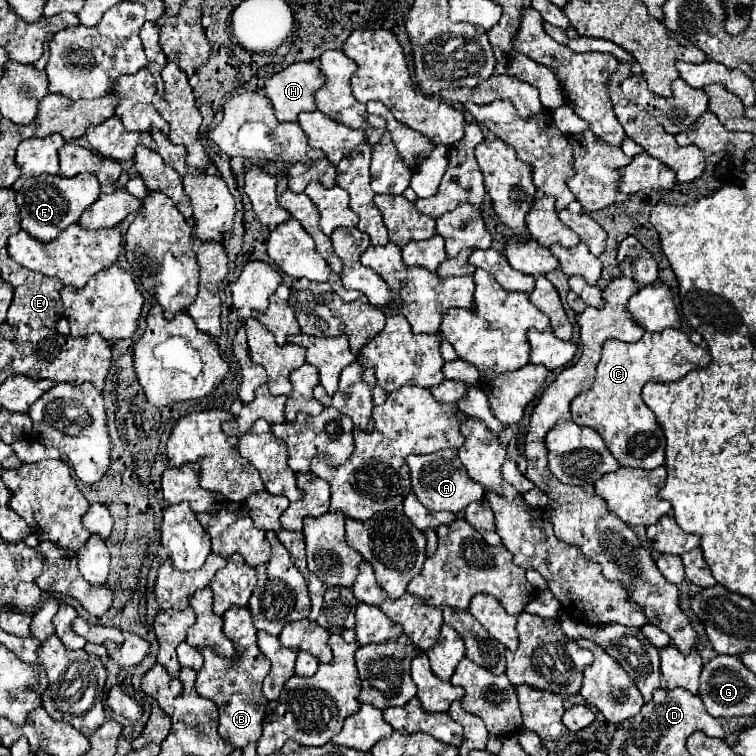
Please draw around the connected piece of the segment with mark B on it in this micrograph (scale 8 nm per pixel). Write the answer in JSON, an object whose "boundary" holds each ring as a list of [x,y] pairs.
{"boundary":[[[234,606],[222,618],[224,618],[224,634],[234,644],[236,656],[222,658],[208,646],[200,648],[204,666],[198,672],[196,690],[200,696],[210,698],[218,706],[218,712],[220,712],[218,734],[226,738],[234,748],[242,750],[250,742],[258,742],[262,734],[262,718],[268,706],[268,700],[262,694],[262,680],[270,672],[270,662],[262,656],[262,652],[256,646],[256,628],[252,624],[252,614],[248,608]]]}

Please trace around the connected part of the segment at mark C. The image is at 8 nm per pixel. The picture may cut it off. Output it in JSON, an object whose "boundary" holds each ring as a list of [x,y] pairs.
{"boundary":[[[666,328],[664,332],[646,332],[634,344],[608,340],[602,346],[602,358],[592,388],[576,396],[570,404],[572,420],[580,426],[594,428],[620,466],[654,470],[664,464],[666,438],[654,412],[640,400],[642,386],[648,380],[674,382],[708,364],[710,352],[692,344],[684,332],[672,328]]]}

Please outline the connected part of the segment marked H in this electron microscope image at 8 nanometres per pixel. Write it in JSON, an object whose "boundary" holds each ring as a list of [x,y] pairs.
{"boundary":[[[294,62],[266,80],[266,96],[272,100],[278,122],[294,122],[300,112],[316,110],[314,90],[322,86],[322,74],[314,62]]]}

